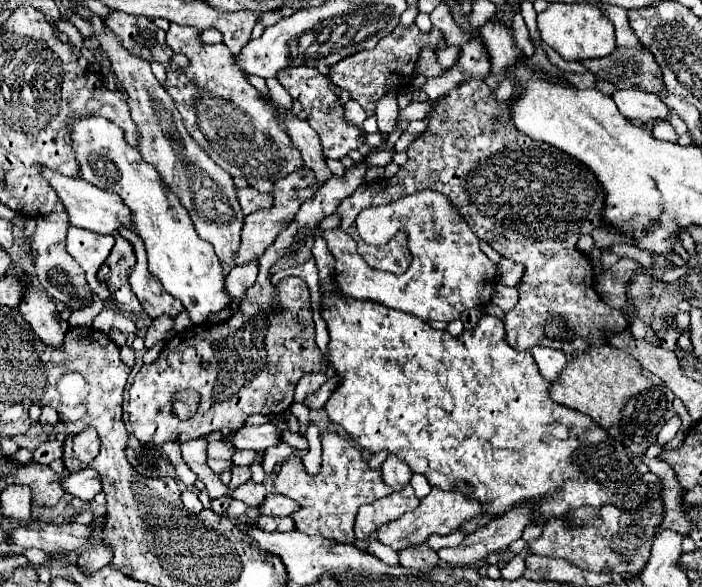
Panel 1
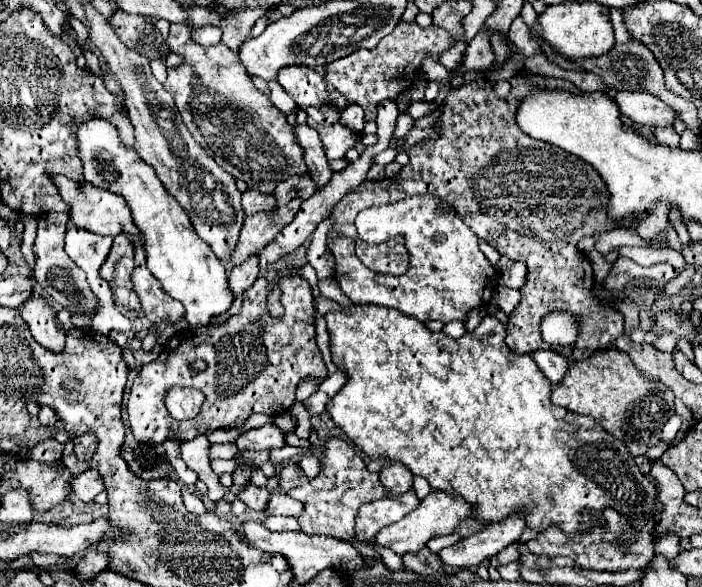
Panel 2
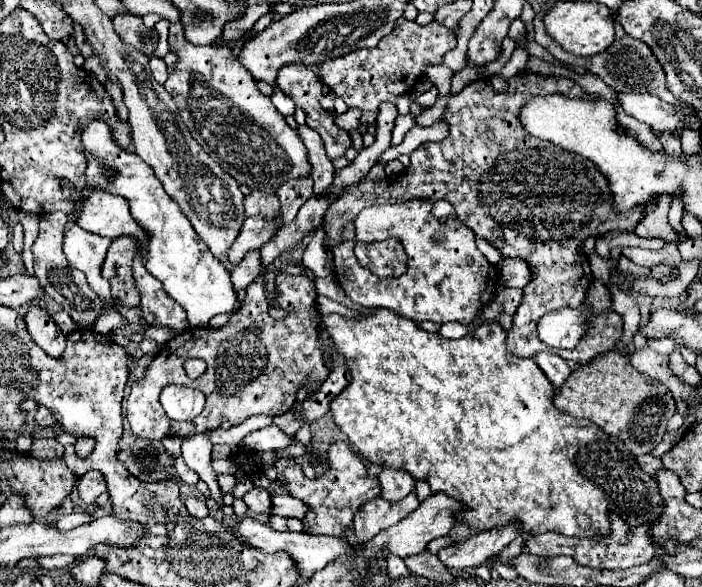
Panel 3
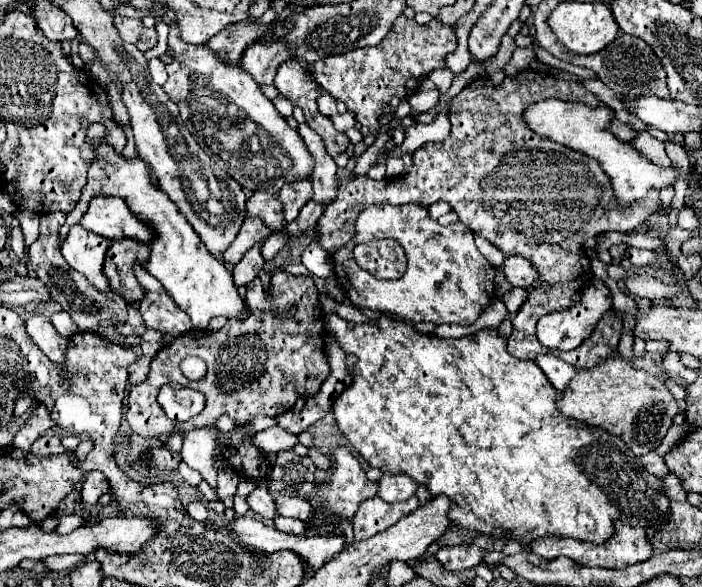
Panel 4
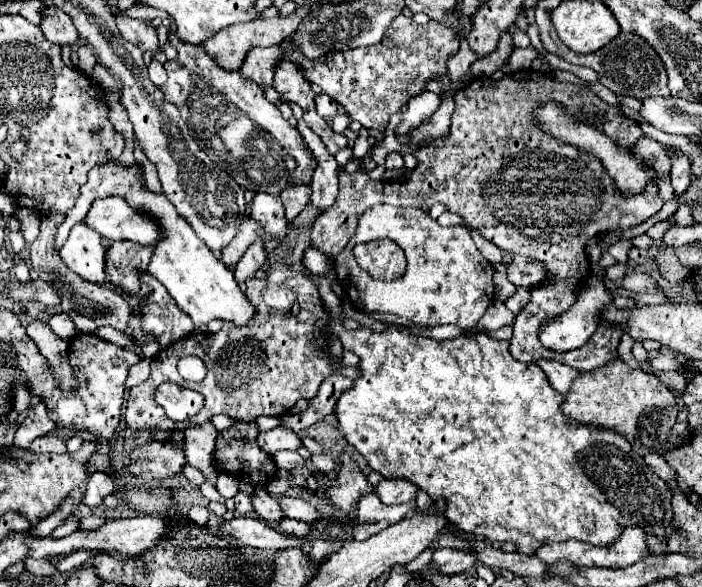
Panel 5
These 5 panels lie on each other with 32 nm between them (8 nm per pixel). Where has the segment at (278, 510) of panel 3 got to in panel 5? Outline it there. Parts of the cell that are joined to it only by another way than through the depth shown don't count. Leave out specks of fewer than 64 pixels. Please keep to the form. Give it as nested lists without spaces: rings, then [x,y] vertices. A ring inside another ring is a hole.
[[[280,496],[278,502],[280,502],[284,516],[288,516],[288,518],[296,518],[296,520],[302,520],[302,522],[308,522],[308,524],[316,524],[316,522],[322,520],[320,512],[308,500]]]

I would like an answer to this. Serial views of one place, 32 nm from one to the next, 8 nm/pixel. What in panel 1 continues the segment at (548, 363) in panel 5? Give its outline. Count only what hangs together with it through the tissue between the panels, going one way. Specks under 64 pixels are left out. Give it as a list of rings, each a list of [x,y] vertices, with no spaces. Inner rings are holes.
[[[550,346],[532,348],[532,356],[534,356],[534,362],[536,362],[540,374],[546,380],[554,380],[560,374],[560,368],[564,368],[564,364],[566,364],[566,354],[562,350],[550,348]]]

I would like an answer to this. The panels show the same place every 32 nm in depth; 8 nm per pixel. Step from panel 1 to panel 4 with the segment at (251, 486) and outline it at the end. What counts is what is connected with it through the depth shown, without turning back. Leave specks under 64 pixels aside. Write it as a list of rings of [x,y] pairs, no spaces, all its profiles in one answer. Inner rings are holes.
[[[258,486],[254,492],[250,492],[246,496],[248,504],[250,504],[250,510],[254,510],[256,514],[264,516],[264,518],[276,518],[276,504],[274,504],[274,496],[264,488],[264,486]]]

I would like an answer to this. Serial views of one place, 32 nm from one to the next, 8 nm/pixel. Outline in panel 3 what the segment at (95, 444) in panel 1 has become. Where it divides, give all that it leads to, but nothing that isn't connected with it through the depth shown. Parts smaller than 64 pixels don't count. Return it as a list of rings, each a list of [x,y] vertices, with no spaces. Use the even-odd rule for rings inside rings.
[[[82,436],[78,438],[75,444],[75,453],[80,459],[84,459],[94,450],[95,441],[90,436]]]

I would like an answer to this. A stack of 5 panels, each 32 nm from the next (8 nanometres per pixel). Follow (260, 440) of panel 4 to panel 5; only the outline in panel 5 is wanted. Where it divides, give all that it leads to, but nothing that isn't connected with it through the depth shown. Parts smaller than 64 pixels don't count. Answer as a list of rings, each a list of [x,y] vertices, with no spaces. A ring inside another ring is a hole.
[[[274,428],[274,430],[268,430],[268,432],[260,432],[258,438],[256,438],[256,444],[268,452],[268,454],[274,454],[278,450],[296,450],[302,442],[300,442],[300,436],[294,434],[292,430],[288,428]]]

